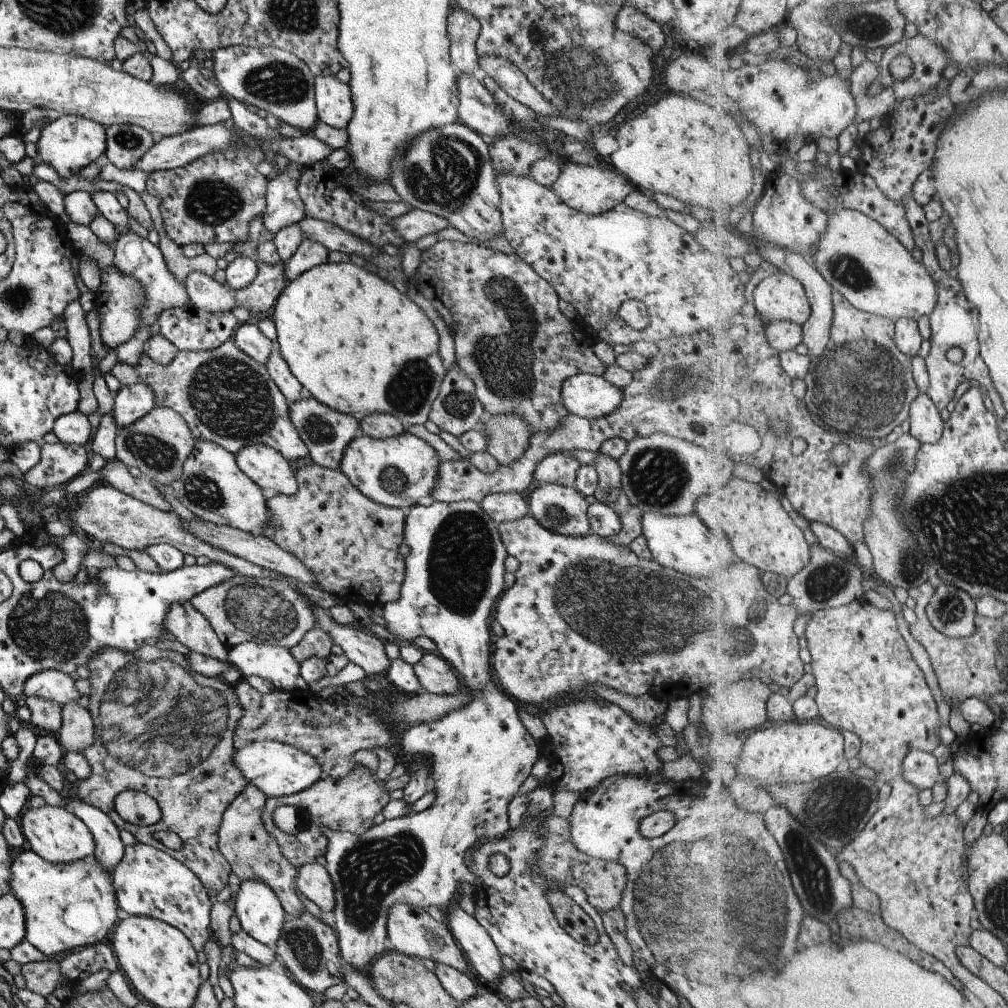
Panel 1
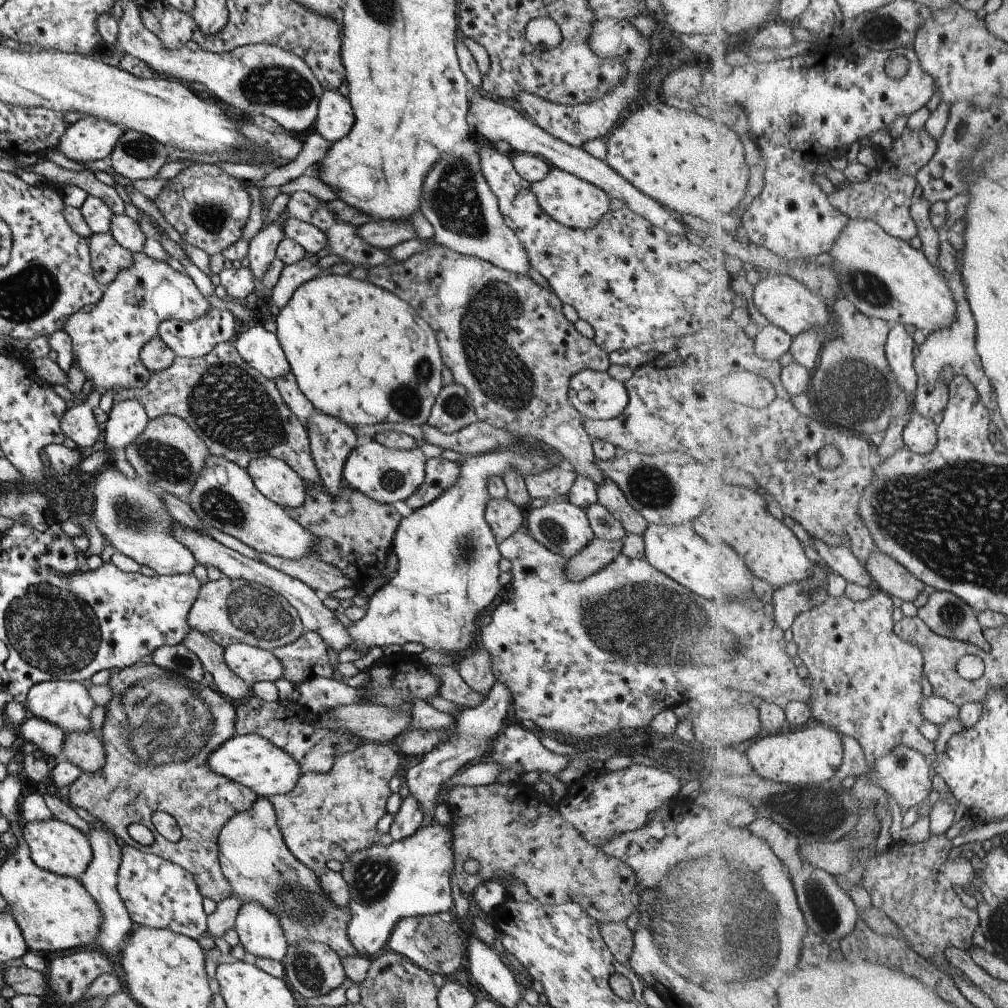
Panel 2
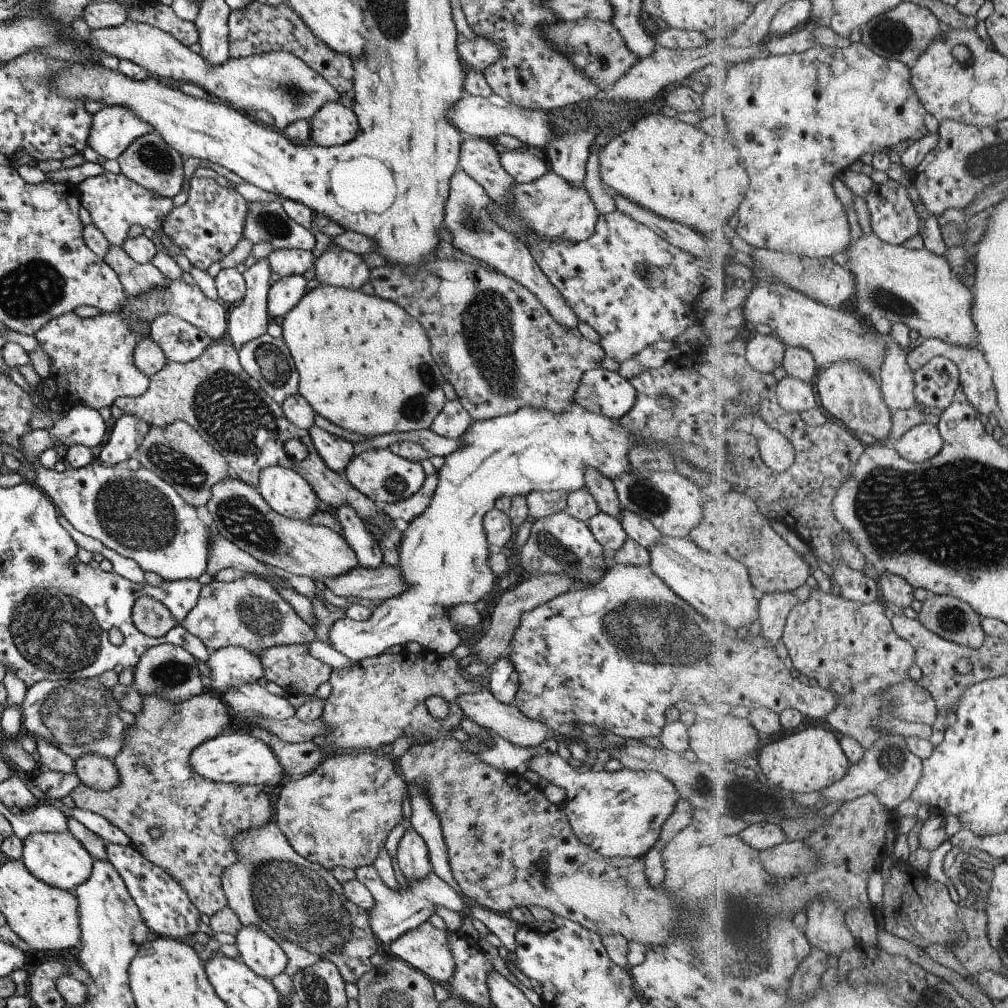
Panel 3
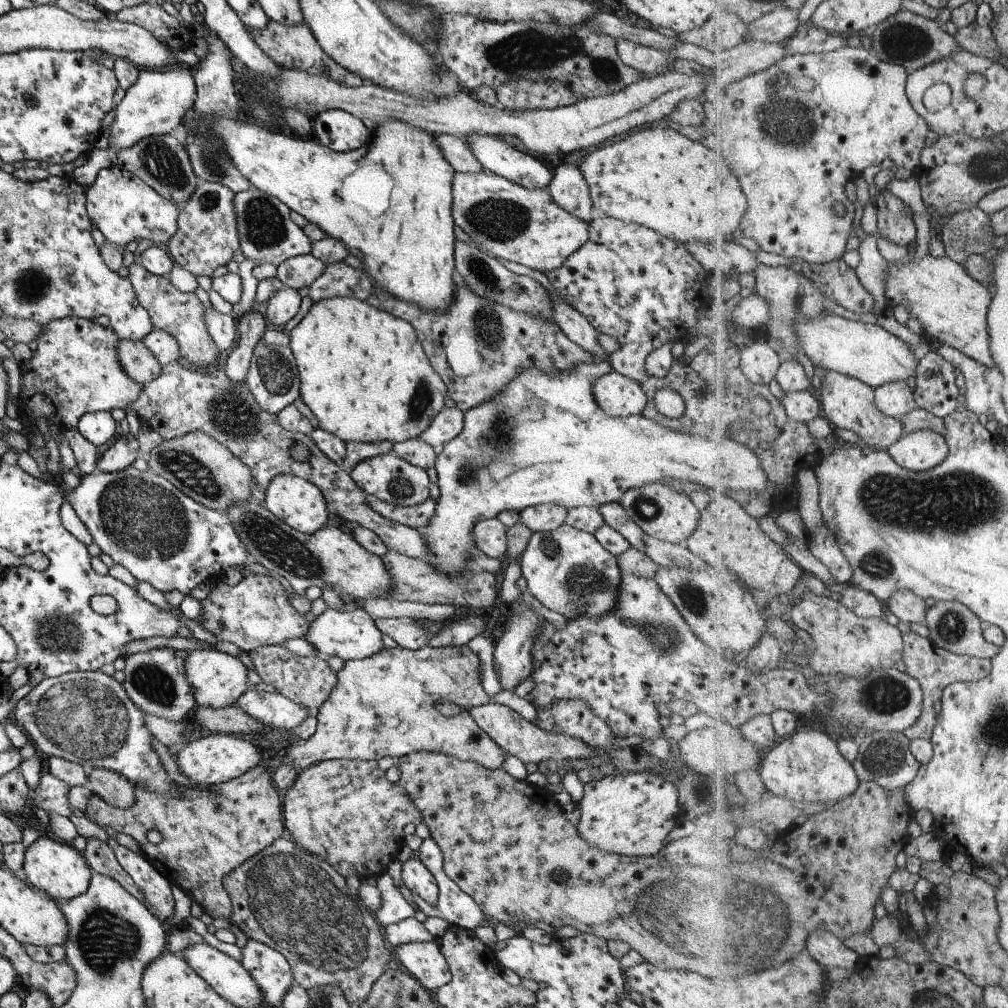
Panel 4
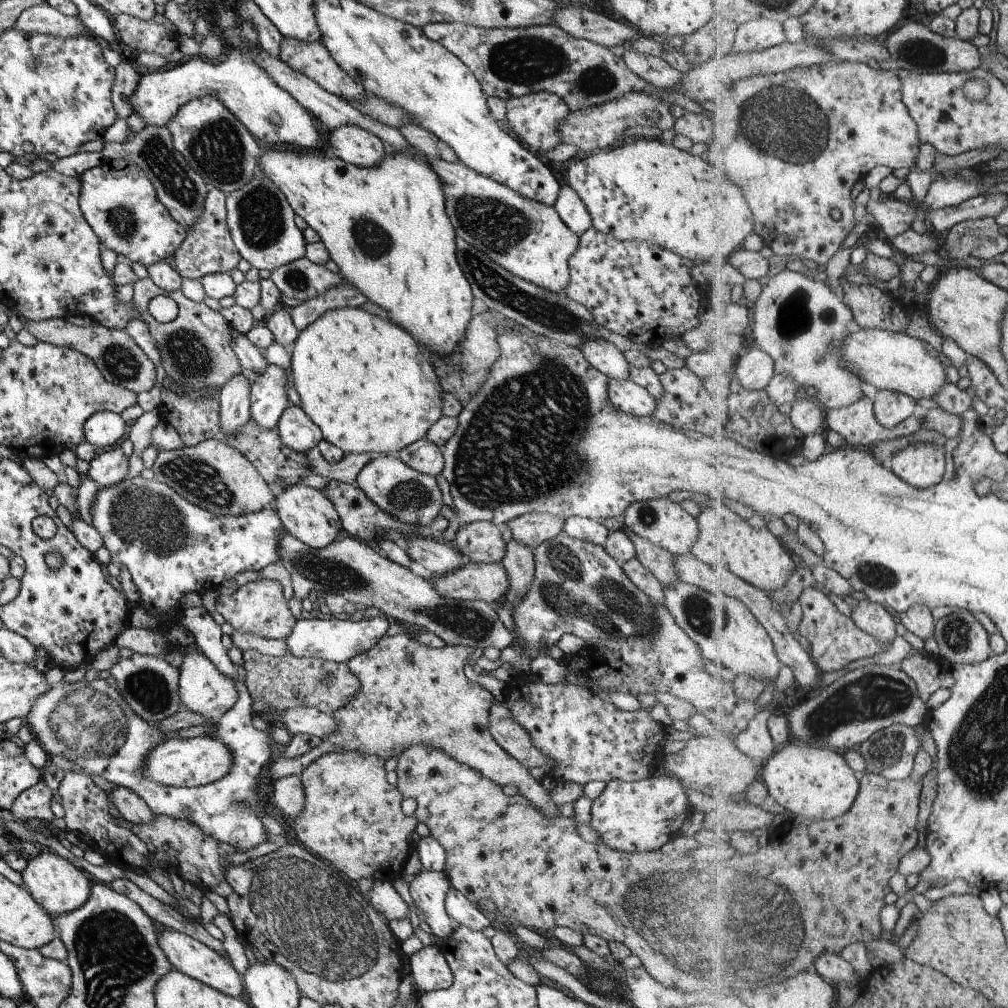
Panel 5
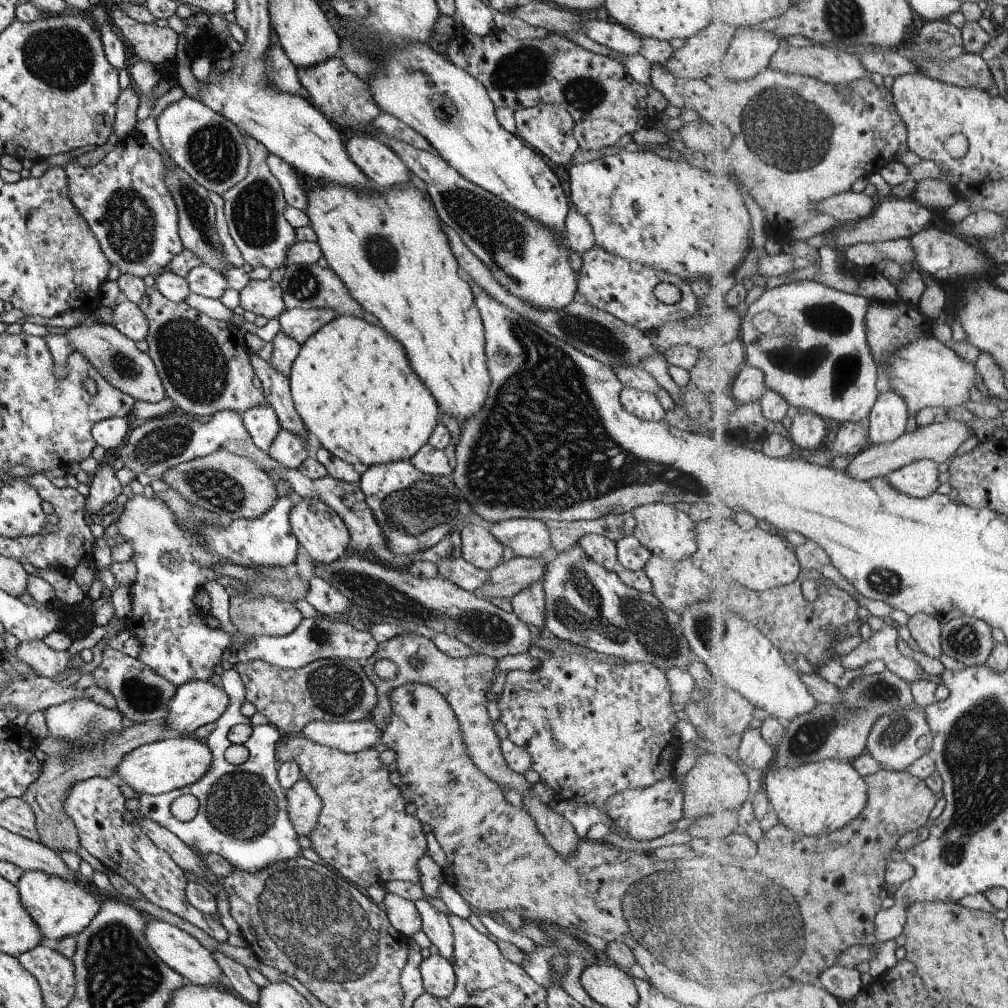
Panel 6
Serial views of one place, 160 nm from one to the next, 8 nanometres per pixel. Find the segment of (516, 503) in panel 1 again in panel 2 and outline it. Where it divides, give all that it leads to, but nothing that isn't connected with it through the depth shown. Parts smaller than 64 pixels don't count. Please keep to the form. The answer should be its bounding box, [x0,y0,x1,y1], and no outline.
[484,498,525,542]

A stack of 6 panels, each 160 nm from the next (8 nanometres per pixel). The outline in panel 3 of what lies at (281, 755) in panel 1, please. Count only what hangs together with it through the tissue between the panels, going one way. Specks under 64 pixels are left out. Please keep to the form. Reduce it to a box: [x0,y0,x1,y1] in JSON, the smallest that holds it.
[187,729,284,788]

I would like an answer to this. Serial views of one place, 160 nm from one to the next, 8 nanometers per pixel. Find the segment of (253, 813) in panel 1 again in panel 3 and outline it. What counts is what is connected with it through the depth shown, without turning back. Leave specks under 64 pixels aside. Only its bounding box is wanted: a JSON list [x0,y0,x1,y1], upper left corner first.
[220,821,377,984]

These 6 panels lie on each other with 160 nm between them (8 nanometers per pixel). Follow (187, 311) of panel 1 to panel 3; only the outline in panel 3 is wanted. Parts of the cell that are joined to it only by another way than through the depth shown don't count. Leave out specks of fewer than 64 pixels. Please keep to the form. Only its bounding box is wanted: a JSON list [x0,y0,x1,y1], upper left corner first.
[149,314,211,362]

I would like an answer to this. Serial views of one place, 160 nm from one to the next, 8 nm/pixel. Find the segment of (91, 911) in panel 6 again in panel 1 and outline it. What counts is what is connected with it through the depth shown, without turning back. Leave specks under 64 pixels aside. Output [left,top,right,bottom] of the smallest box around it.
[17,804,95,863]

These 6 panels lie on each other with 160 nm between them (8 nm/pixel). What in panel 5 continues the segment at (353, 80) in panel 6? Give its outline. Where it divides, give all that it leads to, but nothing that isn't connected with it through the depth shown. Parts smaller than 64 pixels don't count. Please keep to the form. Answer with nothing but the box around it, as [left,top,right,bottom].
[278,37,363,102]

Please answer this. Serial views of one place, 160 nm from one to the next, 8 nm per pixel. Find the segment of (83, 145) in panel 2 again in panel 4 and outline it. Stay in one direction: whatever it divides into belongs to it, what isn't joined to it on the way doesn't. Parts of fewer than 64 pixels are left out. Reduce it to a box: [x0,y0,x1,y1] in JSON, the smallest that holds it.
[73,68,196,189]

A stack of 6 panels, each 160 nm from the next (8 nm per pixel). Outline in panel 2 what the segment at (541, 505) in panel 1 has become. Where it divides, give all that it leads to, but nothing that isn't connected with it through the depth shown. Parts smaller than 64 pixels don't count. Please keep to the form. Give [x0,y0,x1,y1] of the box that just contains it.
[525,501,594,560]

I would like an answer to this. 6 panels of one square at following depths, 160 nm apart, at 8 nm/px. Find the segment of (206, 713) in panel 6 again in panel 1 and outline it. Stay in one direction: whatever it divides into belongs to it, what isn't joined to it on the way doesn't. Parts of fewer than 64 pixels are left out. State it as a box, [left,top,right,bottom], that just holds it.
[227,641,307,691]

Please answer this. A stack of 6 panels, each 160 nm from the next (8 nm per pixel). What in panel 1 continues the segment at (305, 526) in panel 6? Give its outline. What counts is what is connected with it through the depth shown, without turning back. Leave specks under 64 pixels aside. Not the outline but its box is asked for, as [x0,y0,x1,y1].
[234,444,297,496]

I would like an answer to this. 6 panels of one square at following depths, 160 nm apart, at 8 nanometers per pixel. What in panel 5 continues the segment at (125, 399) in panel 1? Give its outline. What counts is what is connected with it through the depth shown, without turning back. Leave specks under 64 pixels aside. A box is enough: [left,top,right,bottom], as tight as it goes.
[87,450,128,489]

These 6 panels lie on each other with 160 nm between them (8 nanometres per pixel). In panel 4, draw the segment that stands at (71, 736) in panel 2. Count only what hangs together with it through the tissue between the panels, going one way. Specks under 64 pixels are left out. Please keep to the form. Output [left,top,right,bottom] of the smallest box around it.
[86,768,135,810]

